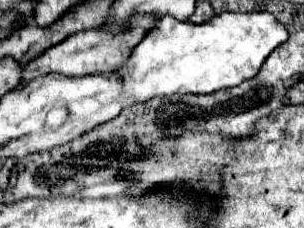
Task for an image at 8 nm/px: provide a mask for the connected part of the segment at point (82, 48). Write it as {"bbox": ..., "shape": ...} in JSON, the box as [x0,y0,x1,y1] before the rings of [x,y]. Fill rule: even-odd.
{"bbox":[18,16,156,88],"shape":[[[134,16],[130,20],[128,32],[124,32],[120,36],[100,36],[100,30],[78,32],[76,36],[68,36],[68,40],[48,48],[48,52],[44,52],[42,56],[38,56],[36,60],[32,60],[30,64],[26,64],[22,68],[22,80],[20,80],[18,88],[26,86],[30,80],[42,76],[42,74],[48,74],[48,72],[58,72],[58,74],[66,74],[66,76],[84,76],[84,74],[98,74],[104,70],[116,70],[128,58],[126,56],[128,50],[132,50],[154,24],[156,24],[154,16]]]}

